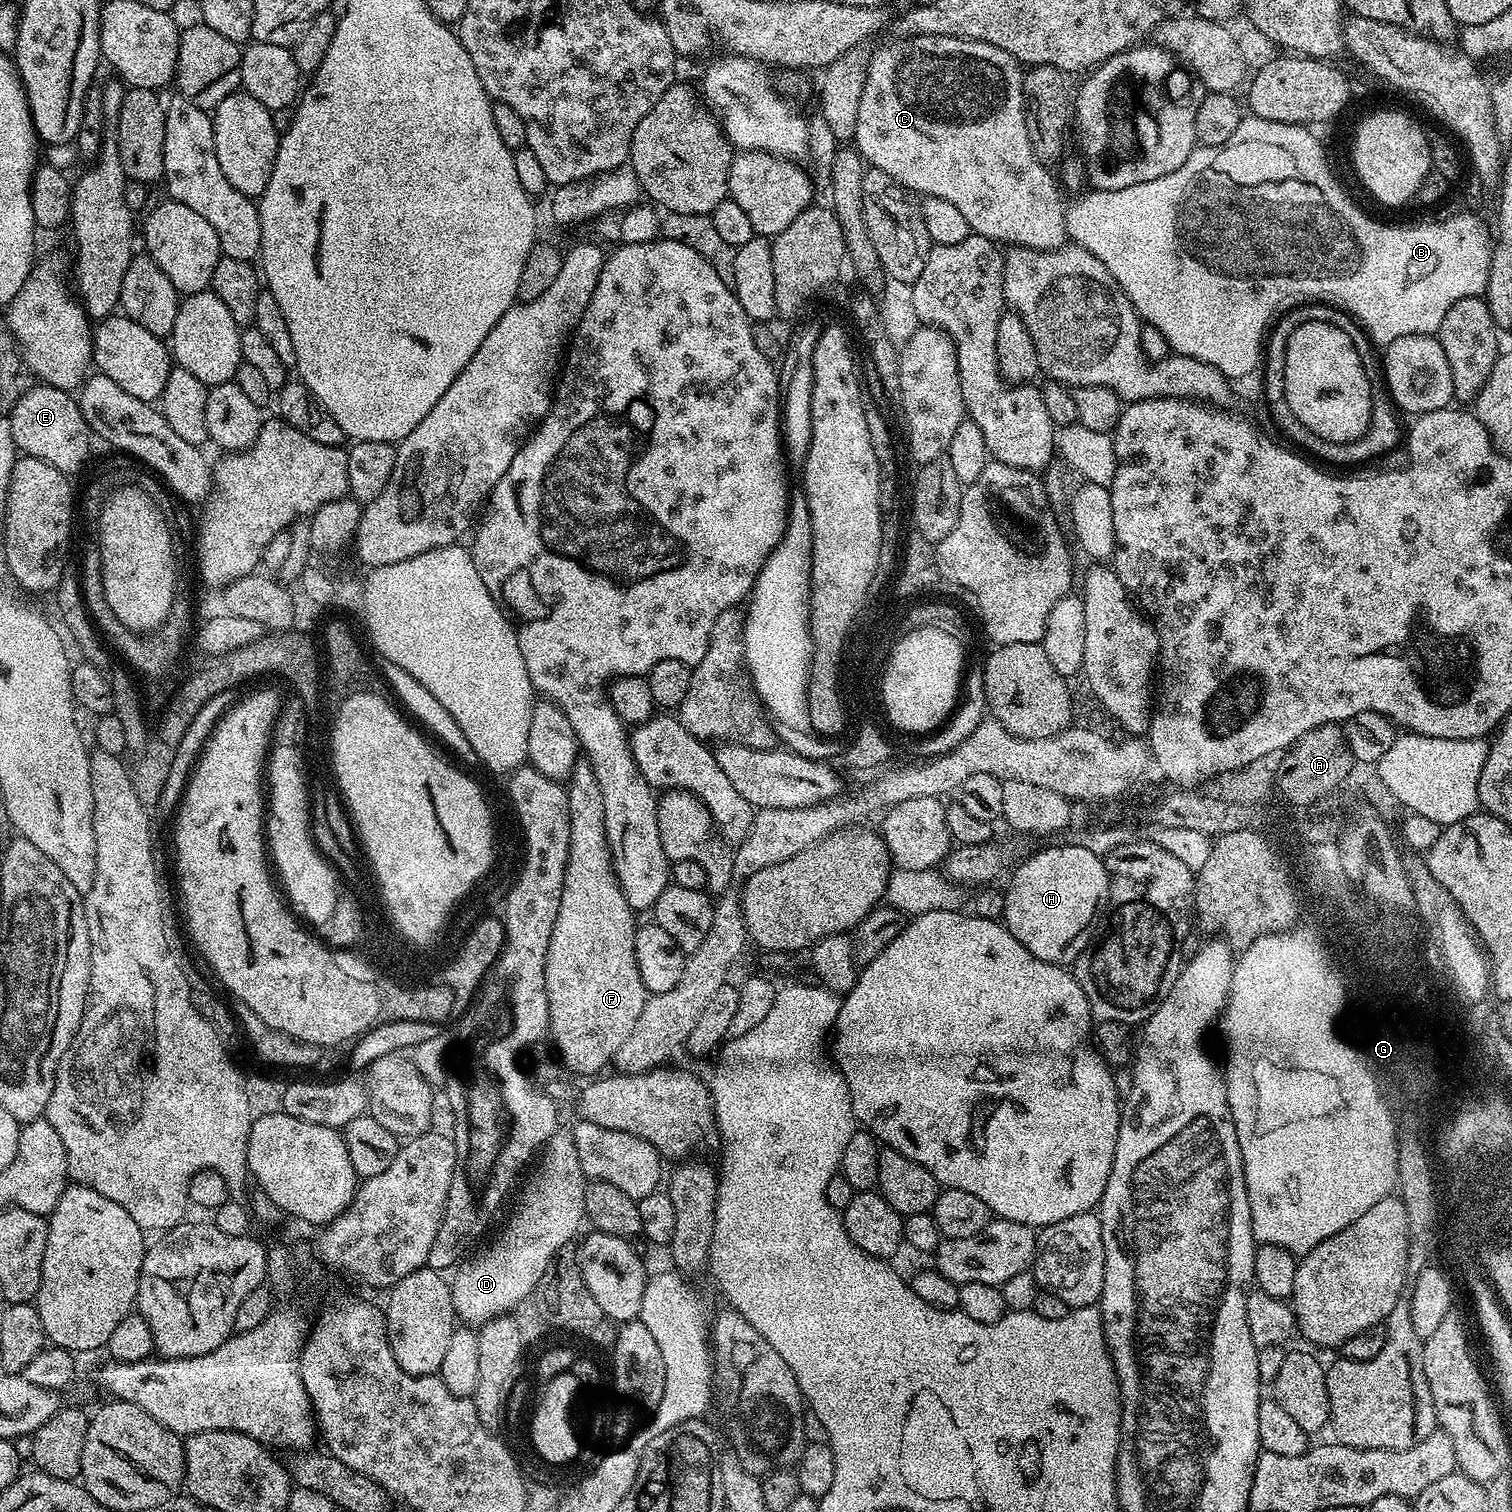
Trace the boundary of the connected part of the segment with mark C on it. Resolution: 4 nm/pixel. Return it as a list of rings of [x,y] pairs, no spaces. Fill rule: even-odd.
[[[910,36],[896,38],[893,41],[893,44],[884,45],[880,52],[878,50],[878,59],[874,66],[869,67],[866,74],[862,102],[858,102],[858,122],[854,137],[856,151],[872,168],[890,174],[890,178],[897,180],[905,190],[911,190],[913,193],[921,192],[921,197],[924,198],[933,196],[950,202],[950,206],[955,206],[961,212],[962,218],[966,218],[969,229],[977,236],[984,236],[1004,246],[1033,248],[1035,252],[1051,252],[1061,247],[1066,240],[1064,226],[1066,204],[1065,201],[1060,201],[1061,189],[1058,187],[1057,177],[1055,180],[1048,173],[1051,171],[1034,154],[1034,146],[1030,146],[1030,138],[1026,134],[1021,65],[1013,60],[1010,54],[1006,54],[1006,50],[998,46],[990,46],[981,40],[964,40],[961,36]]]

